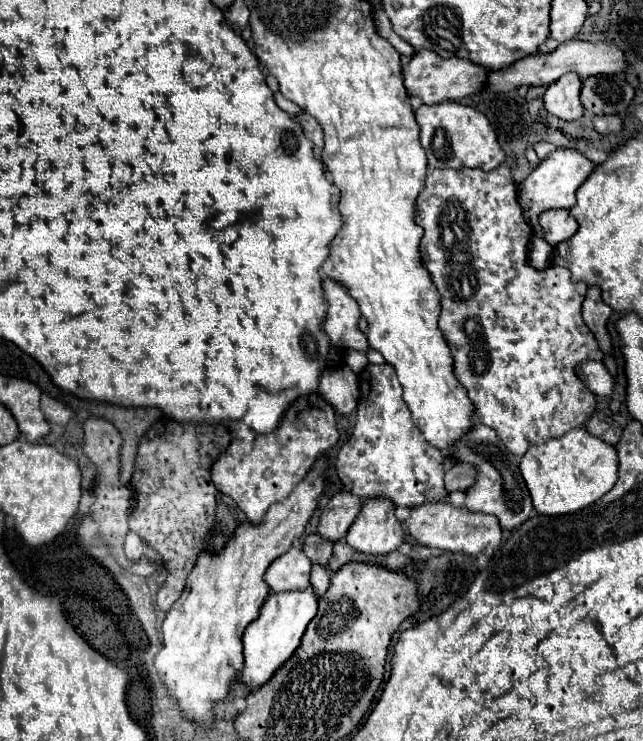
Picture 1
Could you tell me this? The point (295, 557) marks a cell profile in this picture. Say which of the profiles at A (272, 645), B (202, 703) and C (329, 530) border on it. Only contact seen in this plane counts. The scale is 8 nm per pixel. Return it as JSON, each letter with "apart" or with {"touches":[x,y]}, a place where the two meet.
{"A":{"touches":[290,590]},"B":{"touches":[268,567]},"C":"apart"}

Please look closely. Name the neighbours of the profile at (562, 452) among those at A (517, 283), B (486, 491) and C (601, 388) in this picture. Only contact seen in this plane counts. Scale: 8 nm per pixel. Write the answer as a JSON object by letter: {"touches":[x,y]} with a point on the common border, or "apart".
{"A":{"touches":[550,439]},"B":{"touches":[526,486]},"C":"apart"}

